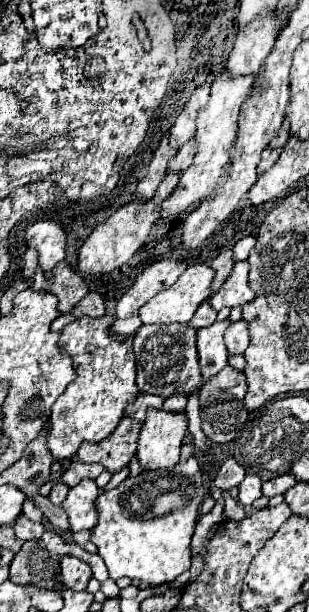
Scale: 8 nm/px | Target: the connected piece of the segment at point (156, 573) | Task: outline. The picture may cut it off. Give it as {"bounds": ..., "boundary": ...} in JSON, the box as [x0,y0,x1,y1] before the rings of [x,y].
{"bounds":[91,458,207,584],"boundary":[[[189,458],[185,464],[177,464],[169,470],[157,470],[139,474],[137,478],[125,478],[115,490],[103,492],[97,498],[99,522],[91,532],[91,542],[97,546],[99,556],[103,558],[109,578],[119,580],[123,576],[145,582],[145,584],[163,584],[181,576],[191,566],[191,536],[199,516],[199,506],[207,494],[205,480],[199,468],[197,458]]]}

